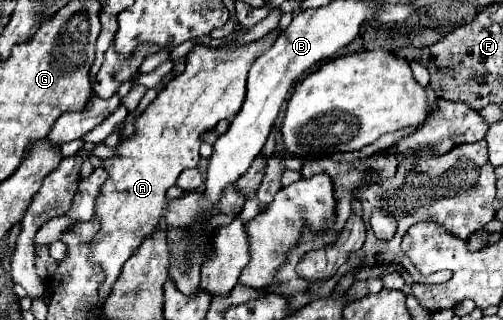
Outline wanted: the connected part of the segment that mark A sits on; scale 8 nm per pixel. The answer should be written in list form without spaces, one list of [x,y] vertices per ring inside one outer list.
[[[273,29],[269,31],[265,37],[251,41],[247,45],[239,45],[239,47],[221,47],[221,49],[213,49],[207,45],[195,45],[189,55],[187,55],[187,63],[185,63],[185,71],[171,79],[161,93],[157,95],[155,101],[151,101],[151,105],[143,111],[143,115],[137,117],[135,123],[135,133],[117,147],[119,157],[115,159],[105,159],[103,167],[109,173],[111,179],[107,179],[107,183],[103,183],[101,187],[101,197],[97,199],[97,209],[95,209],[95,217],[101,219],[101,229],[95,235],[95,239],[91,241],[91,261],[99,263],[105,271],[105,283],[101,285],[99,295],[107,297],[111,291],[111,285],[117,281],[123,263],[131,257],[131,253],[141,245],[141,241],[151,235],[159,221],[161,215],[165,213],[167,207],[167,197],[165,191],[175,185],[179,173],[183,169],[189,167],[197,167],[199,163],[199,143],[201,143],[201,135],[211,131],[221,119],[233,119],[237,115],[237,111],[241,109],[243,101],[245,101],[245,83],[247,83],[247,73],[251,69],[251,63],[265,53],[275,39],[279,37],[281,31]]]

